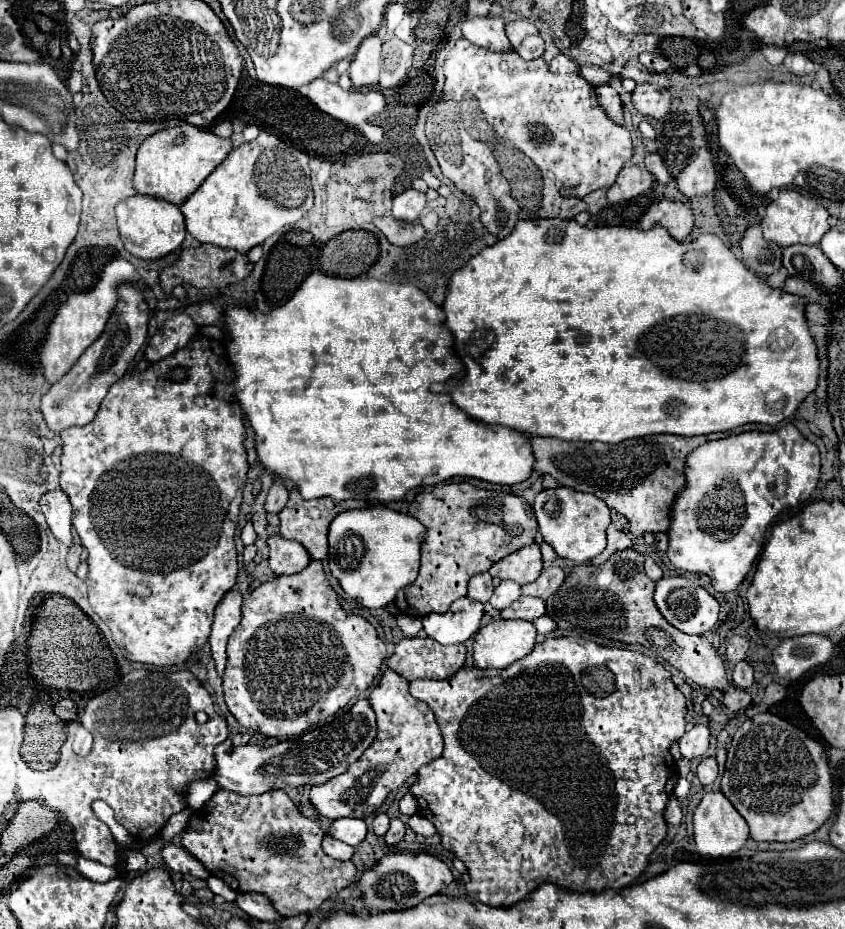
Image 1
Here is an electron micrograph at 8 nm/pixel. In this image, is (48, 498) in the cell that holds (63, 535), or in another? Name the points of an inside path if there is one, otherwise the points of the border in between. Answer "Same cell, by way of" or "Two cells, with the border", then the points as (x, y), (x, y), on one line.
Same cell, by way of (62, 526)

